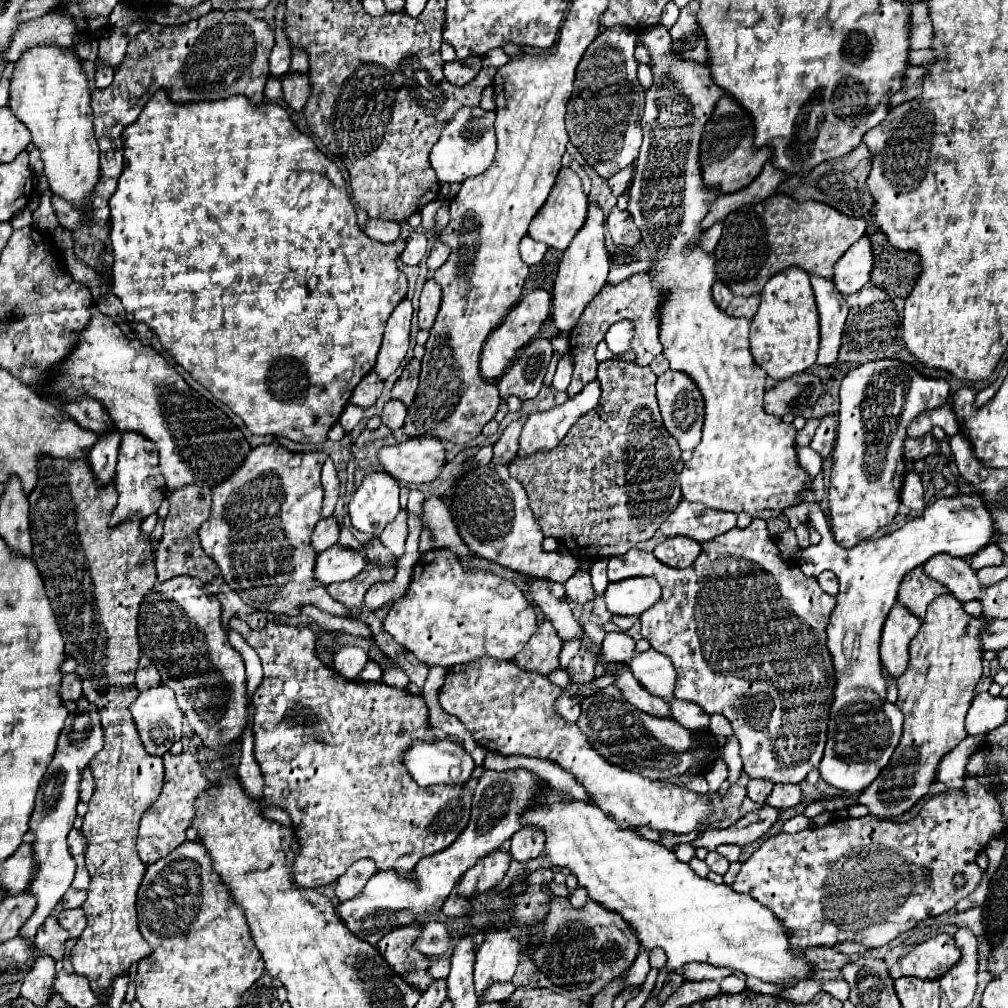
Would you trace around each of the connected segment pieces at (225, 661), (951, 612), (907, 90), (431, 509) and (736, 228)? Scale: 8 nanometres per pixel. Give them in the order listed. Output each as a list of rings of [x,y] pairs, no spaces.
[[[175,576],[155,584],[141,602],[139,646],[157,666],[161,682],[177,694],[177,702],[193,732],[207,748],[223,754],[223,750],[237,744],[243,736],[249,700],[241,654],[233,650],[221,626],[219,600],[215,596],[211,600],[209,596],[203,582],[193,576]]]
[[[953,594],[939,596],[929,604],[923,626],[909,648],[909,668],[897,680],[897,706],[905,716],[901,742],[885,766],[885,772],[857,798],[859,804],[869,808],[871,816],[895,820],[915,806],[929,794],[929,786],[937,780],[941,758],[967,736],[965,714],[974,698],[975,684],[981,678],[983,652],[977,640],[981,624],[985,624],[985,618],[965,614],[963,604]]]
[[[909,66],[901,92],[897,92],[897,96],[893,96],[893,106],[899,106],[903,102],[919,98],[921,92],[923,92],[923,78],[925,78],[927,72],[929,70],[923,68],[923,66]]]
[[[429,498],[423,504],[423,522],[431,528],[437,548],[449,548],[457,554],[459,560],[465,560],[469,548],[465,544],[457,544],[457,526],[453,524],[449,508],[441,502],[441,498]]]
[[[773,194],[749,208],[739,208],[723,222],[723,236],[715,248],[715,274],[735,296],[753,296],[777,272],[799,266],[807,274],[833,278],[835,262],[865,234],[863,218],[841,216],[821,202],[795,202],[791,196]]]

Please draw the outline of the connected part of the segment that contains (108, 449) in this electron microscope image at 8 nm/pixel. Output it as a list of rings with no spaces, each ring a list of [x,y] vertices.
[[[113,430],[109,436],[101,436],[99,442],[89,452],[89,466],[97,480],[97,484],[109,484],[115,476],[115,464],[117,464],[117,452],[119,452],[119,436],[121,432]]]

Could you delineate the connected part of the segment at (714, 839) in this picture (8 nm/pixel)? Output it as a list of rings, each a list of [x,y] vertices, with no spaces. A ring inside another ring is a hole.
[[[767,806],[767,808],[759,808],[757,812],[743,816],[737,824],[733,824],[727,830],[707,828],[703,832],[703,836],[693,842],[693,846],[697,846],[697,848],[703,846],[707,850],[715,850],[721,844],[737,844],[737,846],[751,844],[751,842],[755,842],[767,834],[767,830],[777,822],[779,812],[781,810]]]

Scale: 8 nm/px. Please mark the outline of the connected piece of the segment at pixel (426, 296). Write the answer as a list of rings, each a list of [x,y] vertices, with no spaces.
[[[429,278],[419,298],[419,328],[421,330],[429,330],[433,326],[439,306],[441,306],[441,286],[433,278]]]

